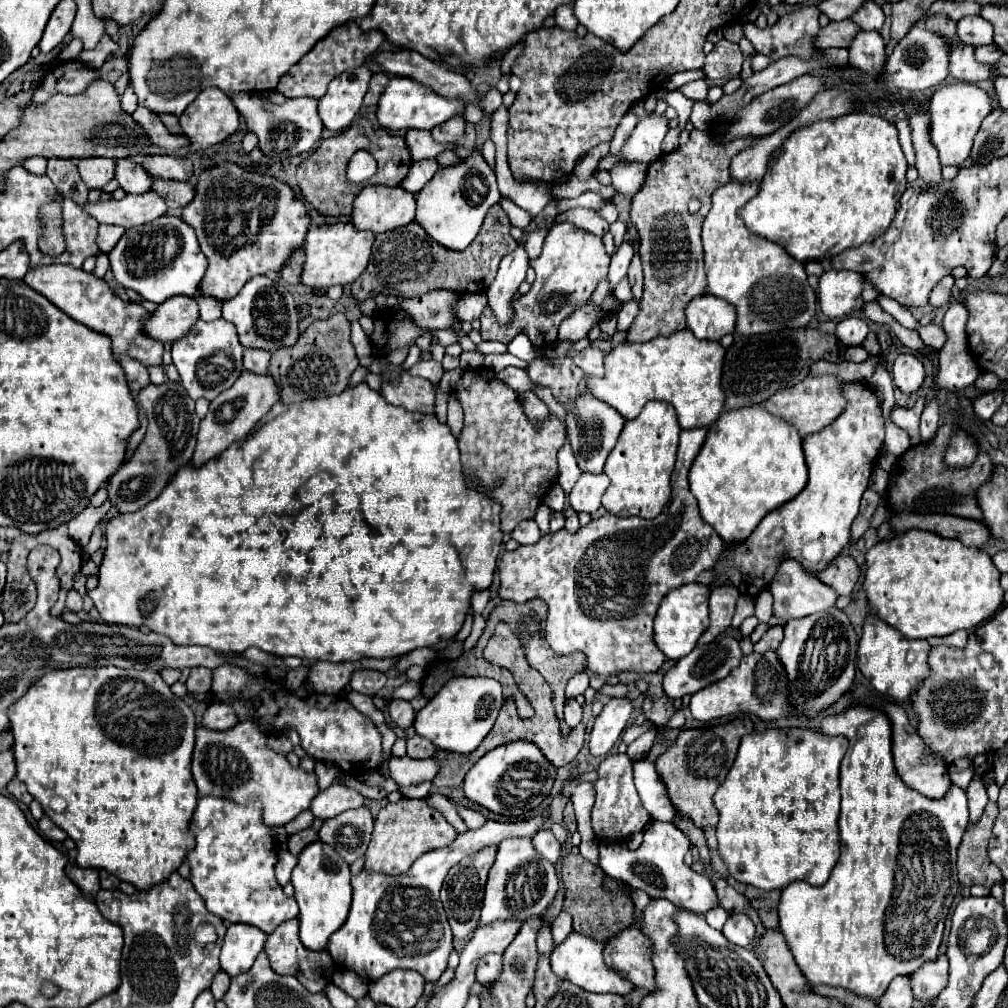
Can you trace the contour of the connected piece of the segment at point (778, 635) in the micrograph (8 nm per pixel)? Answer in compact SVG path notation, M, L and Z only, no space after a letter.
M773 626L773 628L769 628L769 630L763 634L763 638L755 644L755 652L757 652L757 654L765 654L767 650L777 650L779 644L781 644L781 640L783 640L783 626Z

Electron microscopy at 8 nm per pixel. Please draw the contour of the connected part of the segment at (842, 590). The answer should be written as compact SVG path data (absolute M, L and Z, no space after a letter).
M841 554L835 562L831 562L831 566L827 566L827 570L819 572L817 578L837 590L837 594L849 596L859 580L859 566L849 554Z

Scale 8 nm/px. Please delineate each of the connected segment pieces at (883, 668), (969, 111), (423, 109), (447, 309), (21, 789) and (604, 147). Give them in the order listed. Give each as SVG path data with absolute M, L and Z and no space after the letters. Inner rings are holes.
M867 616L863 622L863 636L859 642L859 670L863 676L869 678L869 682L873 684L873 688L877 692L903 702L911 696L911 692L917 688L917 684L921 684L927 678L929 650L931 650L931 646L925 640L909 640L899 630L887 626L883 620ZM909 648L915 652L913 662L905 660Z
M957 82L957 84L941 86L929 100L929 110L931 110L931 140L939 152L941 164L961 166L969 158L973 138L979 132L983 118L993 110L991 96L977 84Z
M391 78L377 104L377 122L387 130L409 130L409 128L431 130L435 124L443 124L445 120L461 116L463 112L465 112L463 102L445 100L431 90L423 90L423 86L415 86L415 82L407 82L407 78Z
M431 290L423 296L401 300L401 308L411 314L411 320L421 330L441 330L447 328L455 316L451 314L451 304L457 300L455 292Z
M13 778L9 784L7 784L7 792L11 794L11 796L15 796L19 802L23 802L23 804L29 804L31 800L33 800L33 796L27 792L27 786L23 784L23 782L19 782L17 778Z
M603 142L597 144L591 152L587 152L575 166L575 174L579 174L579 180L589 180L591 178L591 166L595 166L595 162L601 158L603 152L609 152L611 142Z

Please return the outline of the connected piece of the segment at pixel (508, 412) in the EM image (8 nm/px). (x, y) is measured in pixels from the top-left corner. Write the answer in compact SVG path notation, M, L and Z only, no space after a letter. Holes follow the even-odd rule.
M489 368L465 370L453 396L465 412L459 436L461 464L467 474L477 474L485 482L485 492L501 504L501 528L509 534L521 520L535 518L547 490L557 480L557 452L565 444L565 424L555 414L549 414L541 422L547 426L535 426L527 418L517 392ZM497 480L499 486L491 488Z

